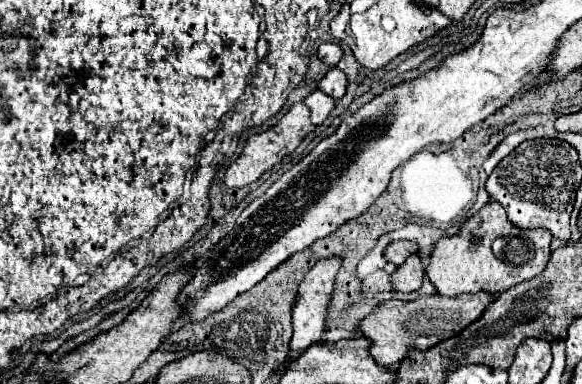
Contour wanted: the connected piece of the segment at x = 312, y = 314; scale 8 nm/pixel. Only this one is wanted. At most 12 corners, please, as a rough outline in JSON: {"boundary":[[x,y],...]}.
{"boundary":[[339,257],[319,261],[299,285],[287,359],[321,341]]}

